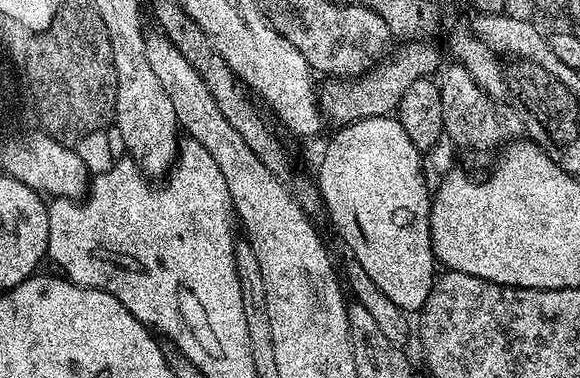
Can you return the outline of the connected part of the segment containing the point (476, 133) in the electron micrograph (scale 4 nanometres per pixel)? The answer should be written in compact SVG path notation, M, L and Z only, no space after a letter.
M452 63L446 69L439 74L438 84L442 95L442 119L447 140L452 140L458 148L469 149L472 153L495 154L501 147L517 140L524 133L520 116L512 109L498 107L497 102L478 87L470 71L466 71L463 65Z

